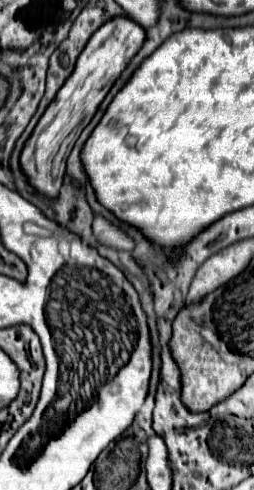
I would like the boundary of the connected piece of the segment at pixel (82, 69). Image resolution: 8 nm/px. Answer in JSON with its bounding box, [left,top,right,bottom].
[20,17,144,199]

